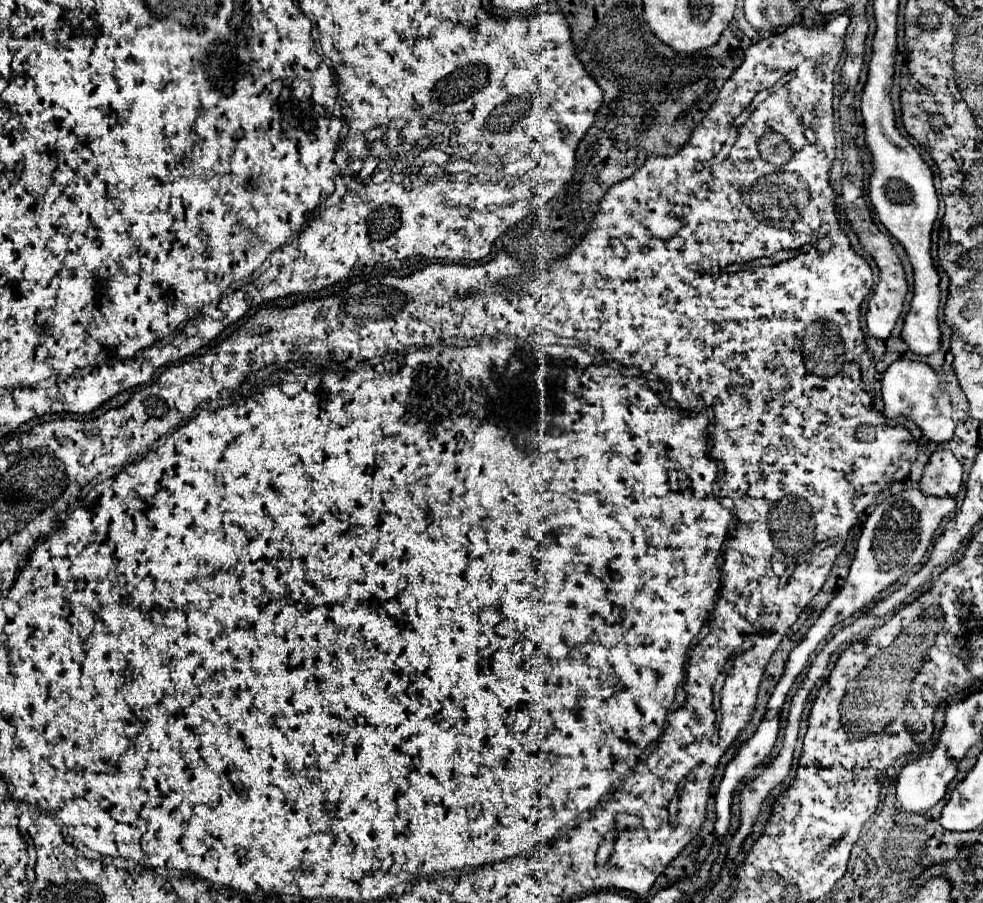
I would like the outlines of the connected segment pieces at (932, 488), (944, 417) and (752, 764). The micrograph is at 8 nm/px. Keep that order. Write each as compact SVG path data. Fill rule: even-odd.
M939 447L937 451L931 453L919 487L923 489L923 493L935 497L945 497L945 495L957 497L961 487L961 477L963 469L959 459L953 455L953 451Z
M895 361L887 367L881 379L881 393L883 393L883 403L885 403L885 417L895 419L895 417L907 417L917 423L917 427L923 431L923 435L937 445L943 441L949 441L955 431L955 421L951 415L951 401L945 395L945 391L939 387L939 375L921 361Z
M775 715L771 721L761 721L753 737L743 741L735 757L727 763L727 769L719 783L719 795L715 793L715 813L717 813L715 833L719 833L721 837L727 833L731 821L733 791L737 789L737 785L743 781L745 775L749 775L757 765L769 759L777 733L779 733L779 715Z

